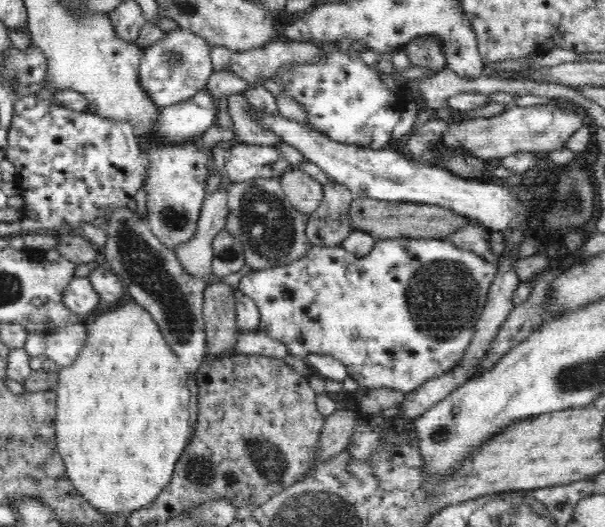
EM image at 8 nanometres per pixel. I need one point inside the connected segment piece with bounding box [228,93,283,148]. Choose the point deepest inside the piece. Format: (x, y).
(246, 129)

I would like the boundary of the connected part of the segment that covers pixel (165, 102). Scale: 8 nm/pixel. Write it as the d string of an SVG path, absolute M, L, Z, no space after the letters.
M179 28L164 32L162 40L144 48L139 66L139 83L149 99L158 106L165 108L172 104L190 100L198 90L204 90L208 78L214 72L210 59L211 44L201 36L192 34L189 30Z

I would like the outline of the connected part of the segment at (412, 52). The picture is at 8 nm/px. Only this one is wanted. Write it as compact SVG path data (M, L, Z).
M416 39L407 43L406 48L402 48L411 64L418 67L430 69L432 74L436 74L442 69L446 69L447 60L441 51L441 43L436 39Z

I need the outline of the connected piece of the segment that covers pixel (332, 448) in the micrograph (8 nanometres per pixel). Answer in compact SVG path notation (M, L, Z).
M340 409L325 417L322 438L319 440L319 445L322 447L322 451L319 452L319 463L328 461L330 457L347 450L356 420L360 416L360 412Z

